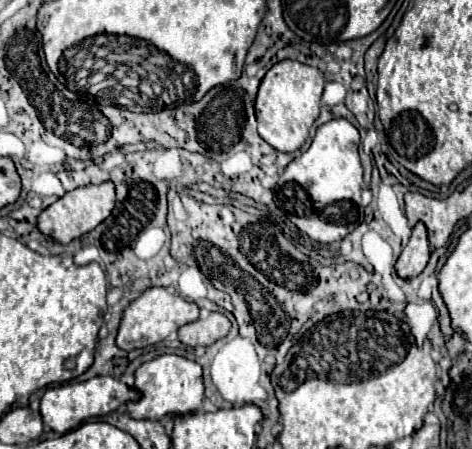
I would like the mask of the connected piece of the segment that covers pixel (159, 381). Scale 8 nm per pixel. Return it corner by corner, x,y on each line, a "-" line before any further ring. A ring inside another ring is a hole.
161,355
143,363
135,371
135,385
141,397
137,403
127,403
127,413
133,419
161,419
163,415
185,415
201,409
203,403
203,369
197,361
179,355

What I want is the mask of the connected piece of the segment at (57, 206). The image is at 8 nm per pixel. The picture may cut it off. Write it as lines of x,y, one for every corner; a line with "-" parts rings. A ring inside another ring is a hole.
111,181
101,183
101,185
85,185
85,187
65,193
53,205
43,209
37,219
37,227
45,237
57,243
71,243
73,239
89,233
99,223
103,223
111,215
113,207
115,207
115,185

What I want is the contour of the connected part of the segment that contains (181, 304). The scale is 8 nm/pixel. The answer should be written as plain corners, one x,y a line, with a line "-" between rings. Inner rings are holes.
151,287
143,291
135,301
131,301
129,307
123,311
121,325
117,331
117,347
131,351
147,345
155,345
163,341
167,335
171,335
175,329
179,329
181,325
193,323
197,317
199,317
199,307
195,303
185,301
175,293
169,293
165,287

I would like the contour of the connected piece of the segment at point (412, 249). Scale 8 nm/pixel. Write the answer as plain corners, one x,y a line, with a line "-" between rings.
417,223
413,227
413,235
409,243
403,247
403,253
397,259
397,275
403,279
417,277
429,261
429,241
427,241
427,229
423,223

